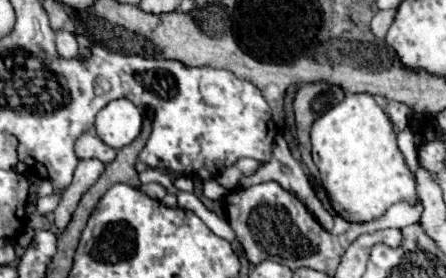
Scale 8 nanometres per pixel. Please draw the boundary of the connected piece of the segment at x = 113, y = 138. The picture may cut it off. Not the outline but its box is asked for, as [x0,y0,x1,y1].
[95,98,141,148]

